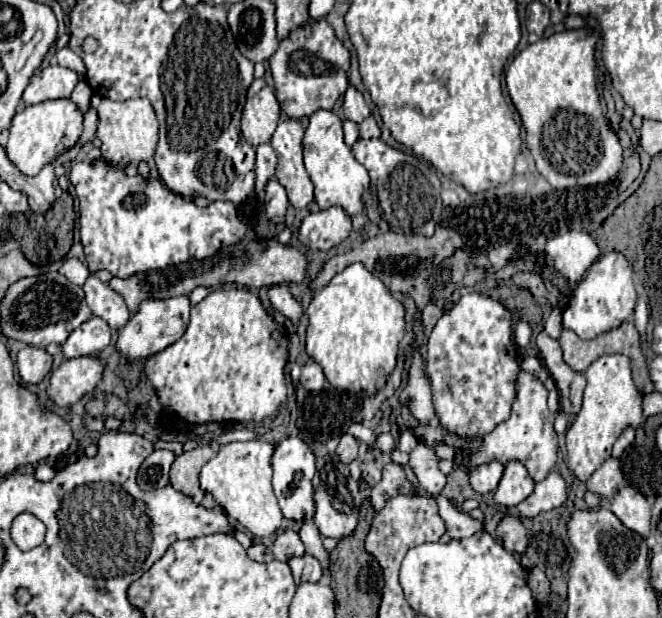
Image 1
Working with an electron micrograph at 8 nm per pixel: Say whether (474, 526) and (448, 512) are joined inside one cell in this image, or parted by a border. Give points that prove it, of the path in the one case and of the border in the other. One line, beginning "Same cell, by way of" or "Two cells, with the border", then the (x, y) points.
Same cell, by way of (461, 520)

